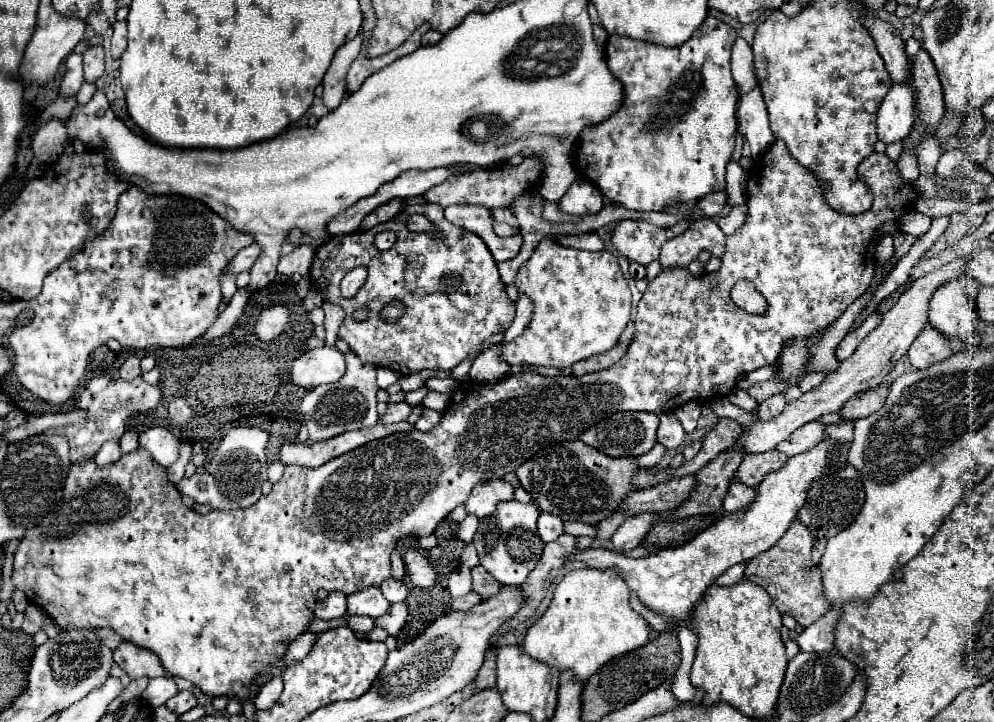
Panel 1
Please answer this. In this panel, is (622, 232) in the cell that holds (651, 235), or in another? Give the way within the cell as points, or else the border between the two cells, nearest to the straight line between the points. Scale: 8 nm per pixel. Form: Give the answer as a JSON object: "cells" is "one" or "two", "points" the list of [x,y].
{"cells":"one","points":[[642,240],[632,245]]}

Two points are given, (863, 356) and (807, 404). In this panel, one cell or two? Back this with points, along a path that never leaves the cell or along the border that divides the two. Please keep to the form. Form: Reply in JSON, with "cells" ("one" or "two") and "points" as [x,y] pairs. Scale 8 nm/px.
{"cells":"one","points":[[838,383]]}

